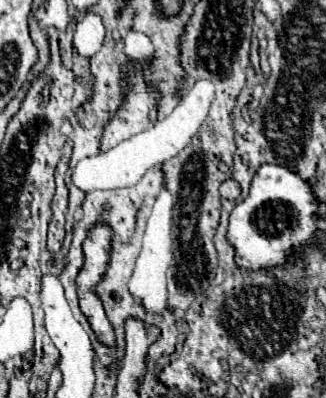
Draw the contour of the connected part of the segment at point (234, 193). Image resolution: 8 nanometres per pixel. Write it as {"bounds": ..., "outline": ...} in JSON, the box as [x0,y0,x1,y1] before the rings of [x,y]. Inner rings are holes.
{"bounds":[220,179,240,201],"outline":[[[228,179],[228,181],[224,181],[222,183],[222,187],[220,187],[220,195],[222,195],[222,199],[228,199],[228,201],[238,201],[240,199],[240,185],[234,181],[234,179]]]}

